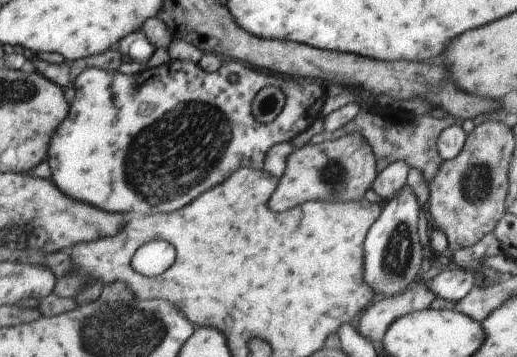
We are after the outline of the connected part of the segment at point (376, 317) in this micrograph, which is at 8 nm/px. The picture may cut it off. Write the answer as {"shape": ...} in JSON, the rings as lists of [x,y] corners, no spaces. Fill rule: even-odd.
{"shape":[[[418,279],[399,295],[378,298],[359,315],[355,328],[368,340],[382,341],[396,319],[430,308],[437,295],[427,285],[429,281]]]}

